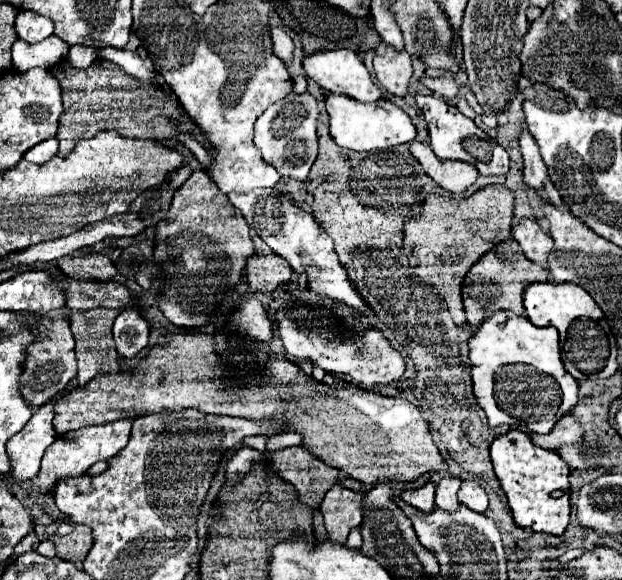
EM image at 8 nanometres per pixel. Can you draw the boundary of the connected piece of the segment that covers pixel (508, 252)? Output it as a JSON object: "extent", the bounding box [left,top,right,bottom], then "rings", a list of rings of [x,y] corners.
{"extent":[459,240,551,334],"rings":[[[505,240],[497,244],[469,270],[469,276],[465,276],[463,304],[467,314],[467,328],[459,328],[459,334],[473,334],[477,326],[481,326],[481,320],[485,320],[485,316],[491,316],[491,312],[511,310],[517,316],[525,316],[523,306],[525,288],[533,282],[549,282],[549,280],[551,280],[549,272],[543,266],[525,260],[525,254],[521,252],[515,240]]]}

